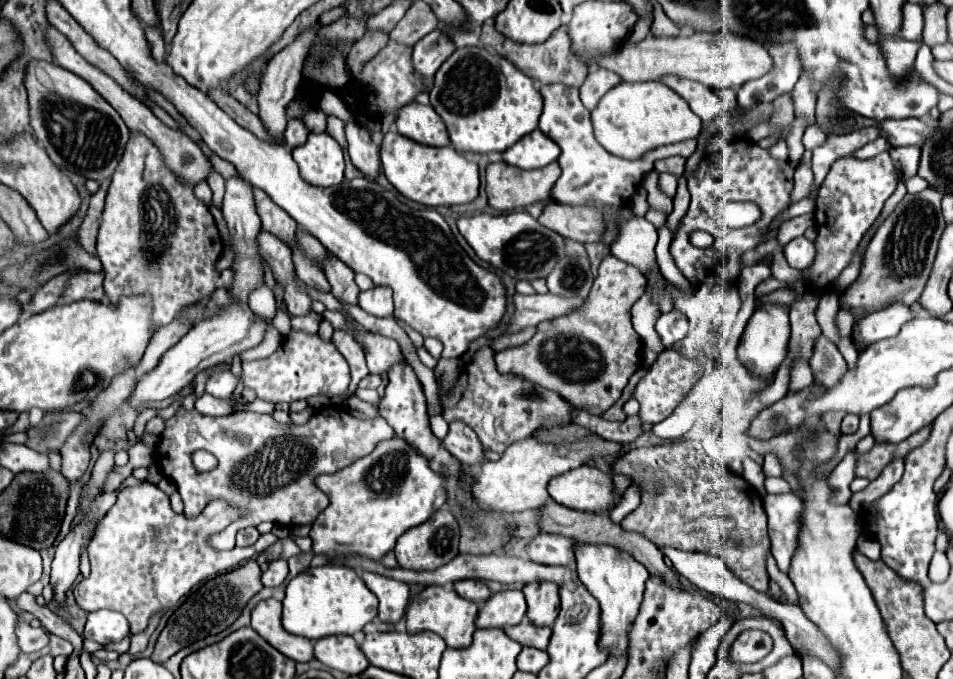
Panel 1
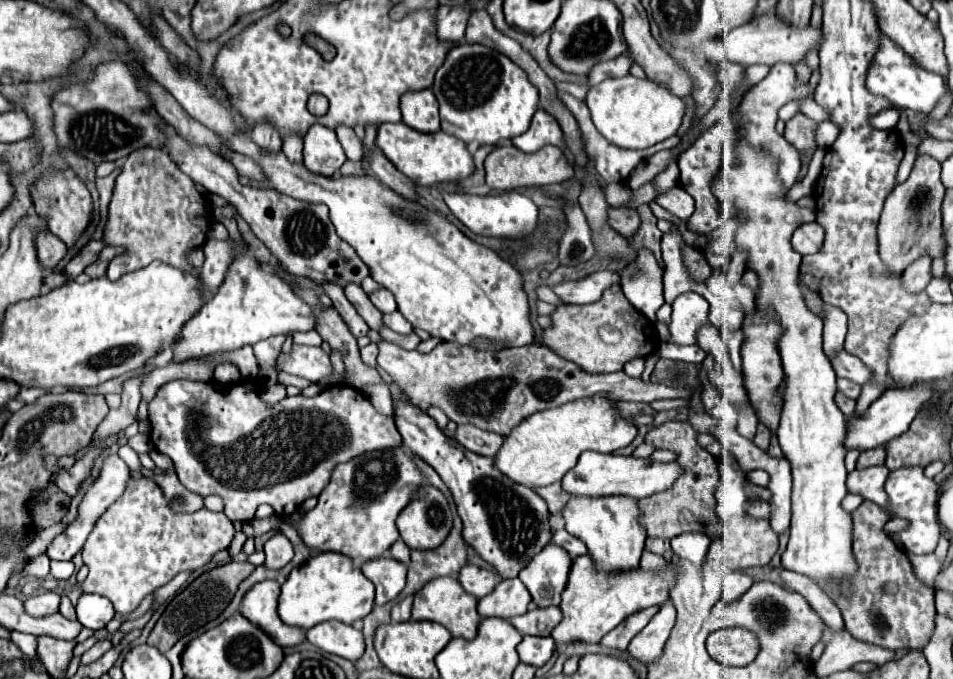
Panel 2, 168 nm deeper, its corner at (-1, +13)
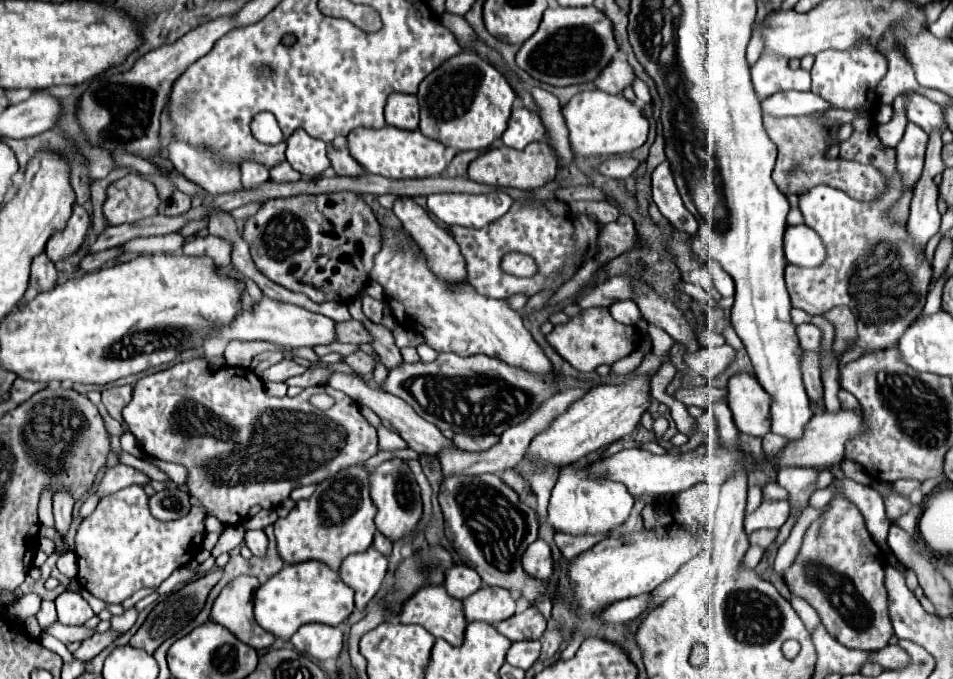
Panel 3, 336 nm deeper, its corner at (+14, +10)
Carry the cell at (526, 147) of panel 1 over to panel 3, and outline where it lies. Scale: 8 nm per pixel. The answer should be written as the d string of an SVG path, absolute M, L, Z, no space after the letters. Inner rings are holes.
M514 108L508 120L508 128L502 134L502 142L510 148L524 148L530 142L544 140L546 128L540 122L540 116L528 108Z

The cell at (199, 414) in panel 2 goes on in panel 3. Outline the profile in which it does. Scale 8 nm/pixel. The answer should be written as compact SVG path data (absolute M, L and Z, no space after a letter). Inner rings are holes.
M194 358L194 360L186 360L186 362L178 362L178 364L176 364L176 366L172 366L172 368L168 368L168 370L160 370L160 372L154 372L154 374L148 374L148 376L144 376L144 378L140 378L140 380L138 380L138 382L136 382L136 384L134 384L134 390L132 390L132 400L130 400L130 404L128 404L128 406L126 406L126 408L124 408L124 410L122 410L122 416L124 416L124 420L126 420L126 424L128 424L128 428L130 428L130 432L132 432L132 434L134 434L134 436L136 436L136 438L138 438L138 440L140 440L140 442L142 442L142 448L144 448L144 452L146 452L146 454L148 454L148 456L152 456L152 458L158 458L158 460L166 460L166 462L178 462L178 464L184 464L184 466L186 466L186 468L188 468L188 482L186 482L186 486L188 486L188 490L190 490L190 494L192 494L192 496L196 496L196 498L198 498L198 500L200 500L200 502L202 502L202 504L204 504L204 506L206 506L206 508L208 508L208 510L210 510L210 512L212 512L212 514L214 514L214 516L216 516L216 518L218 518L218 520L220 520L220 522L222 522L222 524L226 524L226 526L232 526L232 524L238 524L238 522L242 522L242 520L244 520L244 518L246 518L246 516L248 516L248 508L252 508L252 506L254 506L254 504L260 504L260 506L262 506L262 508L276 508L276 506L278 506L278 504L280 504L280 502L282 502L282 500L286 500L286 498L288 498L288 496L290 496L290 492L292 492L292 490L294 490L294 488L298 488L298 486L306 486L306 484L318 484L318 482L322 482L322 480L326 480L326 478L330 478L330 476L334 476L334 474L336 474L336 472L338 472L338 470L344 470L344 468L348 468L348 466L354 466L354 464L360 464L360 462L366 462L366 460L368 460L368 458L370 458L370 456L374 456L374 454L376 454L376 452L378 452L378 436L376 436L376 428L374 428L374 426L372 426L372 424L368 424L368 420L366 420L366 418L364 418L364 416L362 416L362 414L360 414L360 408L358 408L358 404L356 404L356 402L354 402L354 400L352 400L352 398L348 398L348 394L344 394L344 392L340 392L340 390L334 390L334 388L332 388L332 386L314 386L314 388L306 388L306 390L302 390L302 394L300 394L300 396L296 396L296 398L290 398L290 396L284 396L284 398L274 398L274 396L268 396L268 394L266 394L266 390L264 390L264 382L262 382L262 380L260 380L260 378L258 378L258 376L256 376L256 374L254 374L254 372L252 372L252 370L250 370L250 368L234 368L234 366L224 366L224 368L218 368L218 370L208 370L208 366L206 366L206 360L202 360L202 358ZM320 392L326 392L326 394L330 394L330 396L332 396L332 398L334 398L334 400L336 400L336 404L334 404L334 406L332 406L332 408L330 408L330 410L324 410L324 412L322 412L322 410L318 410L318 408L314 408L314 406L310 406L310 404L308 404L308 398L310 398L310 396L312 396L312 394L320 394ZM212 418L214 418L214 420L216 420L216 422L224 422L224 426L228 426L228 430L230 430L230 434L228 434L228 438L216 438L216 432L214 432L214 428L212 428L212 426L210 426L210 424L208 424L208 422L212 422Z

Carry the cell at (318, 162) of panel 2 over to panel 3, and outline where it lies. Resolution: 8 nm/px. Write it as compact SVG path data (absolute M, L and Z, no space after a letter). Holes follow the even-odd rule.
M296 130L288 138L286 160L300 174L316 178L316 176L320 176L320 172L324 172L330 166L326 148L328 146L322 140L308 136L304 130Z

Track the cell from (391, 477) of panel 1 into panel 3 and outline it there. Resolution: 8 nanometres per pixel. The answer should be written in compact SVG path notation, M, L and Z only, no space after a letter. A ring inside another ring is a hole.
M352 466L352 468L340 470L332 478L320 482L316 486L314 494L310 496L310 500L308 498L300 500L296 504L296 508L286 518L278 518L274 522L276 550L286 564L300 564L304 560L318 560L318 562L324 562L328 568L338 570L340 562L348 554L364 552L366 546L372 544L372 538L374 538L374 532L376 532L374 514L376 514L376 506L372 506L372 500L370 500L370 494L368 494L368 470L362 468L362 466Z

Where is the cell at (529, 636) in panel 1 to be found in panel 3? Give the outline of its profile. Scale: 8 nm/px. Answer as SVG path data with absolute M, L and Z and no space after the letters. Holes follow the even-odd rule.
M530 606L524 612L514 614L508 620L502 620L496 626L496 630L500 634L504 634L506 638L510 638L512 642L538 640L544 634L544 630L546 630L546 620L534 606Z

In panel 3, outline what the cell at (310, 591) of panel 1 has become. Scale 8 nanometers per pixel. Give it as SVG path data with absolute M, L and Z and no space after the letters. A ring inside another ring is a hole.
M300 562L284 566L254 594L256 622L276 638L290 638L302 624L322 622L338 626L354 610L354 594L340 582L338 572L322 562Z

